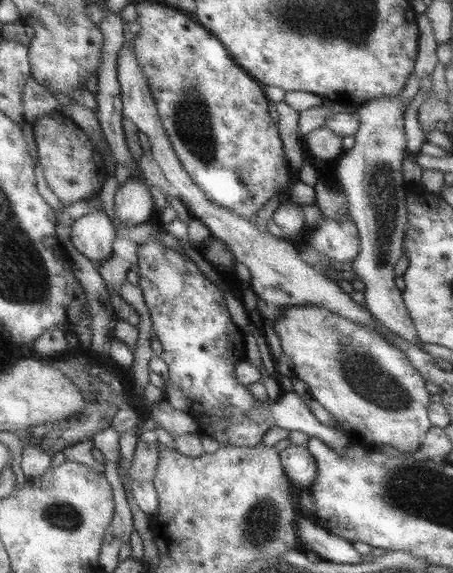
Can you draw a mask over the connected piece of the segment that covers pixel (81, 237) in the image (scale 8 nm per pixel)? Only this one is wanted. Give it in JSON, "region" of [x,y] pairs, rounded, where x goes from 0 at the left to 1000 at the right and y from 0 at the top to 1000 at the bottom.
{"region":[[[208,363],[196,373],[159,386],[157,419],[183,447],[212,462],[241,454],[249,440],[254,414],[245,380],[221,363]]]}

